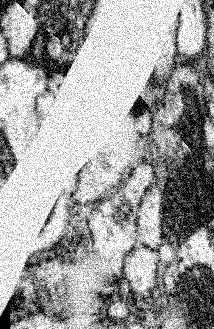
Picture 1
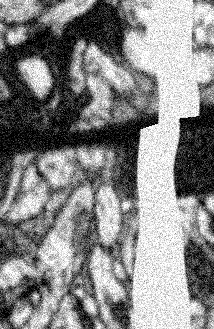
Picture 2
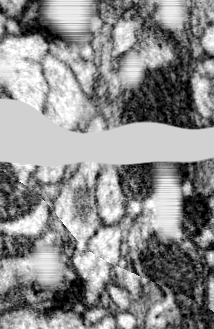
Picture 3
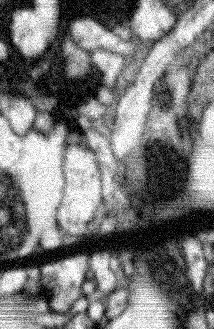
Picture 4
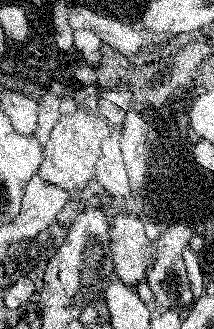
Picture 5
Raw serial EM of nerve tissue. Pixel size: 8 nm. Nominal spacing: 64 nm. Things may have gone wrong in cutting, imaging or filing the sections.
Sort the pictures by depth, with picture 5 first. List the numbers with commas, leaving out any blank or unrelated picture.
5, 2, 4, 3, 1

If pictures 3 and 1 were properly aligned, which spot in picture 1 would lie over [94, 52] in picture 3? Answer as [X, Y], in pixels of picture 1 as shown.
[148, 125]

